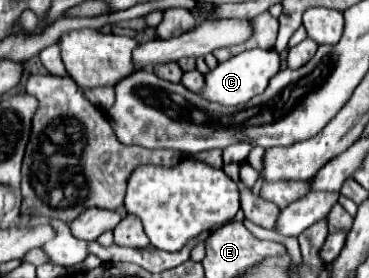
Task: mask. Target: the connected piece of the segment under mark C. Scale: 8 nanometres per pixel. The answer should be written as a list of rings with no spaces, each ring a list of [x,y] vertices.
[[[252,48],[246,50],[242,54],[232,56],[226,62],[220,62],[214,70],[210,70],[210,74],[206,76],[206,86],[202,96],[206,100],[218,102],[218,104],[226,104],[226,106],[238,106],[246,100],[250,100],[252,96],[260,94],[272,76],[276,76],[276,72],[280,70],[280,56],[276,50],[262,50],[262,48]]]

